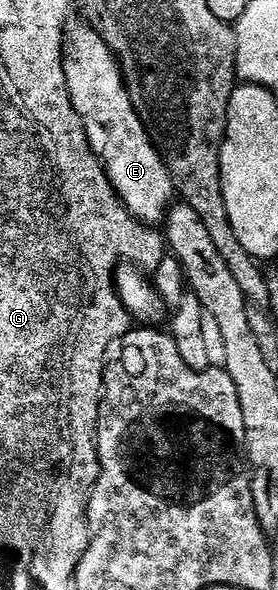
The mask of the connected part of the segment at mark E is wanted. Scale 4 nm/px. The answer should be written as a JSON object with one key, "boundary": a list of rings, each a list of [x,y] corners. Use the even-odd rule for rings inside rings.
{"boundary":[[[72,24],[65,34],[63,70],[67,76],[67,90],[71,96],[71,102],[81,119],[83,130],[87,132],[87,141],[103,165],[116,195],[122,199],[123,206],[138,221],[152,227],[158,226],[176,200],[175,184],[167,165],[163,162],[162,155],[152,143],[147,129],[141,123],[141,119],[133,107],[127,85],[123,82],[123,72],[119,69],[119,60],[113,55],[113,51],[105,43],[105,39],[101,39],[101,35],[97,35],[97,31],[91,25]]]}

